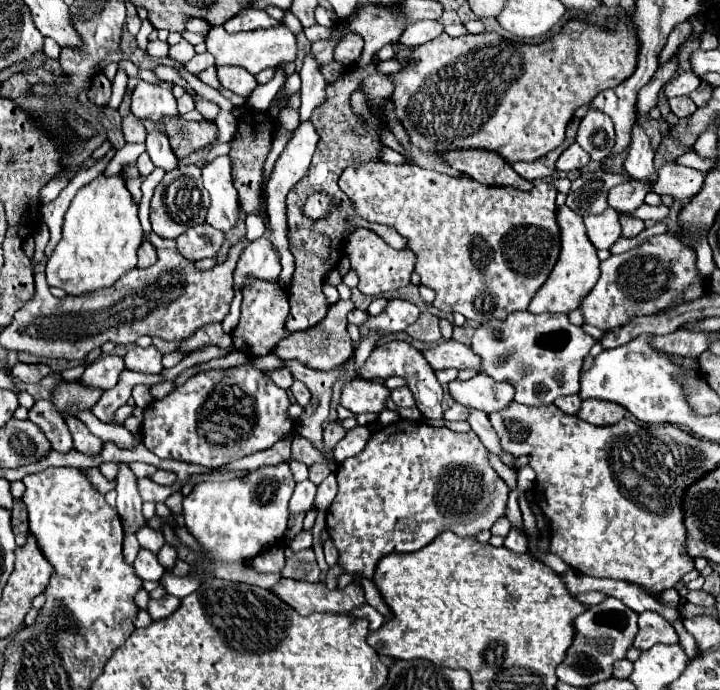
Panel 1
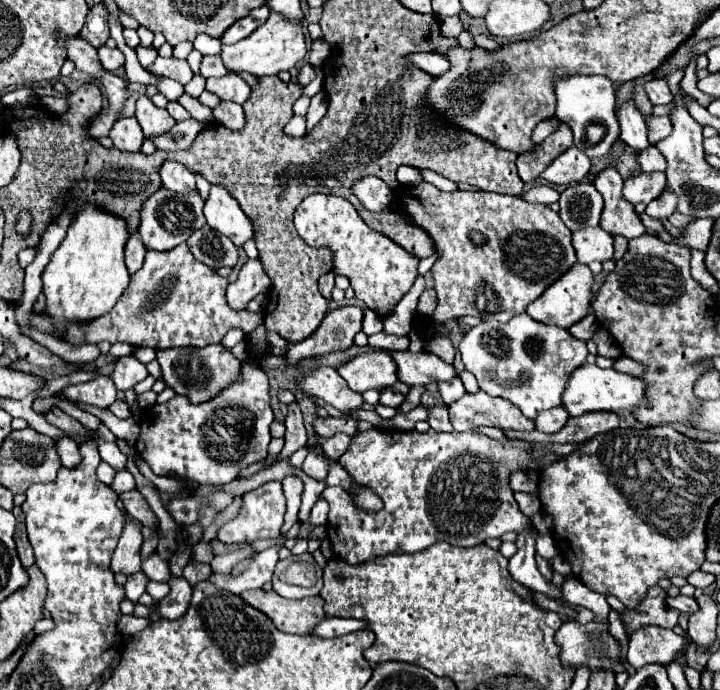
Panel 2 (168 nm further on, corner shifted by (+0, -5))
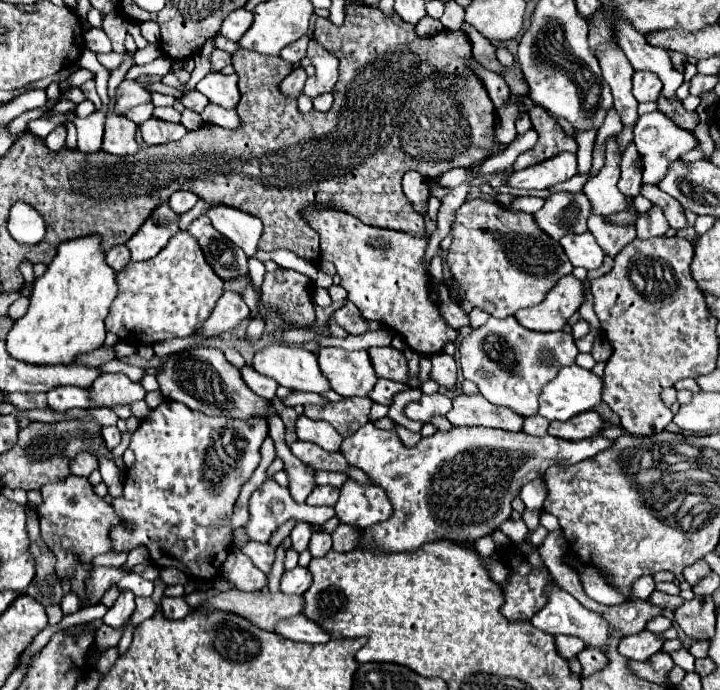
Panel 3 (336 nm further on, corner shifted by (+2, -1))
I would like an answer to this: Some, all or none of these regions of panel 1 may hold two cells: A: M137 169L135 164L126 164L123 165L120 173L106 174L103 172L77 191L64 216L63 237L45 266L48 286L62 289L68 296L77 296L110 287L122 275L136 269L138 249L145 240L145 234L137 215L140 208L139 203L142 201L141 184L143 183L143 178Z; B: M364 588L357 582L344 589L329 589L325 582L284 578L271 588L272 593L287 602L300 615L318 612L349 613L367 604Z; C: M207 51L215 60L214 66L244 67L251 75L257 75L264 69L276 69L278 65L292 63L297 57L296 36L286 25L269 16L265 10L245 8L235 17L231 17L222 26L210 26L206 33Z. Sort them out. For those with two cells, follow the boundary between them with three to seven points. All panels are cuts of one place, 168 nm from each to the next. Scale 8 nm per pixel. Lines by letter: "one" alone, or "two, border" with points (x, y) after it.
A: two, border (121, 173), (130, 195), (138, 203)
B: one
C: two, border (280, 24), (270, 28), (257, 28), (238, 32), (228, 32), (221, 26)

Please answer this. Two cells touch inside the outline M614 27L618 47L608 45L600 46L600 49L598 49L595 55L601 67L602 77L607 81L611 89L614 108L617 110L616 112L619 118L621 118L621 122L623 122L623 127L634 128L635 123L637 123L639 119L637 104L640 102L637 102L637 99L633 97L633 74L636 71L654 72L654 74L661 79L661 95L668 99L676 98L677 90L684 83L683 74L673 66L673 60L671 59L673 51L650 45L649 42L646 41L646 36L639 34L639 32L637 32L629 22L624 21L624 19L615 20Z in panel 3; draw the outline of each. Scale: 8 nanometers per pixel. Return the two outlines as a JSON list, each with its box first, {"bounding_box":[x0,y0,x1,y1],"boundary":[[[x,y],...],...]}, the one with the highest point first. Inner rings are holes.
[{"bounding_box":[614,19,683,98],"boundary":[[[624,19],[614,23],[618,47],[629,60],[635,71],[654,72],[661,79],[664,98],[676,98],[679,87],[683,85],[683,74],[673,66],[673,51],[654,47]]]},{"bounding_box":[595,46,639,128],"boundary":[[[600,46],[595,53],[604,80],[611,89],[614,108],[617,110],[623,127],[634,128],[639,119],[637,99],[633,97],[632,81],[636,72],[619,47]]]}]

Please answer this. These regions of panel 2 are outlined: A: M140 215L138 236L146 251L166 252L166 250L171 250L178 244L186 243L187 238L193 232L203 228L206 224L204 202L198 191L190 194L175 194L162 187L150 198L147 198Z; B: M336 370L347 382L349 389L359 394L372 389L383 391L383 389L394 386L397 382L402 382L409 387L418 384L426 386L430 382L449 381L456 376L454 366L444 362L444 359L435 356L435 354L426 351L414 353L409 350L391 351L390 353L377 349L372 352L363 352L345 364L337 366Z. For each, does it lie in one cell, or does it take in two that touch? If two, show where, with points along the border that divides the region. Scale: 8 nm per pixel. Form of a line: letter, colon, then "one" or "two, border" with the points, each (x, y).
A: one
B: two, border (390, 353), (389, 357), (395, 365), (395, 377), (398, 381)

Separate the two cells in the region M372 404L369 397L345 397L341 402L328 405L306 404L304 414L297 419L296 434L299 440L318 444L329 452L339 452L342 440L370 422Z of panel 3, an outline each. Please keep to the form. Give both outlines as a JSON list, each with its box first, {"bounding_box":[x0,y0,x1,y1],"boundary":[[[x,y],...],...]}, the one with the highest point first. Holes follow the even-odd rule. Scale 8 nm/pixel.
[{"bounding_box":[304,397,373,439],"boundary":[[[345,397],[341,402],[335,402],[328,405],[306,404],[304,413],[311,420],[323,420],[332,424],[338,434],[345,439],[351,434],[355,434],[361,426],[370,422],[370,409],[373,401],[369,397]]]},{"bounding_box":[296,413,344,452],"boundary":[[[305,413],[297,419],[296,434],[299,440],[318,444],[321,449],[329,452],[339,452],[344,440],[332,424],[323,420],[311,420]]]}]

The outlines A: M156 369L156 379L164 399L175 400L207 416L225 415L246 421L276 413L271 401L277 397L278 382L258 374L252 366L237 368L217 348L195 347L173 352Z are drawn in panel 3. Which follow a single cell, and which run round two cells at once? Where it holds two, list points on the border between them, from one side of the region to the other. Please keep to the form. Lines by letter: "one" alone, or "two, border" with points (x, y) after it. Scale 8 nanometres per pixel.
A: two, border (240, 368), (240, 375), (244, 383), (255, 393), (270, 401)

